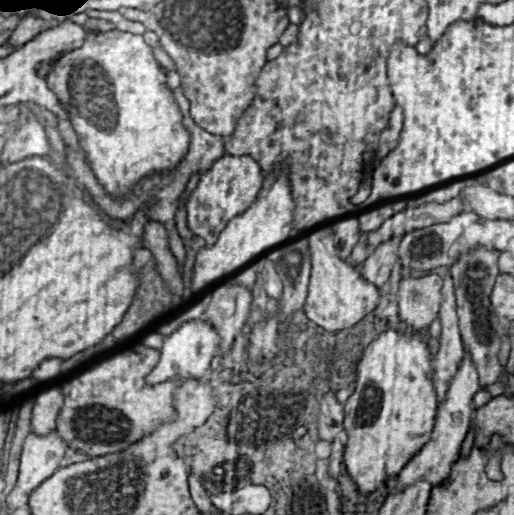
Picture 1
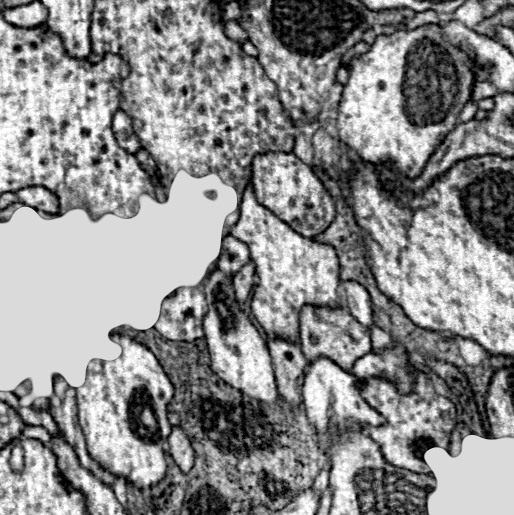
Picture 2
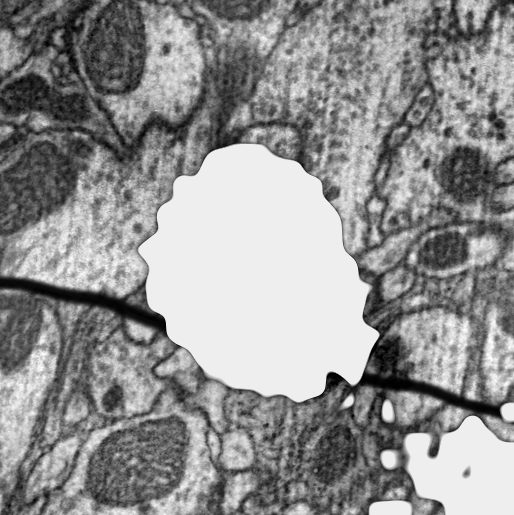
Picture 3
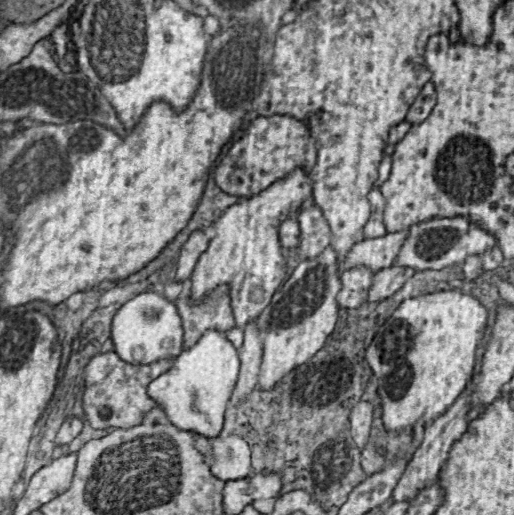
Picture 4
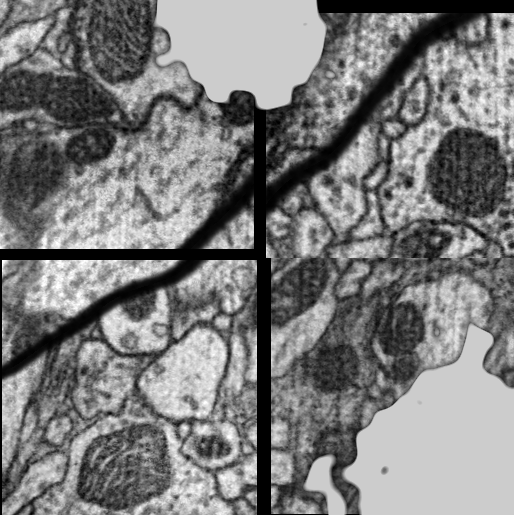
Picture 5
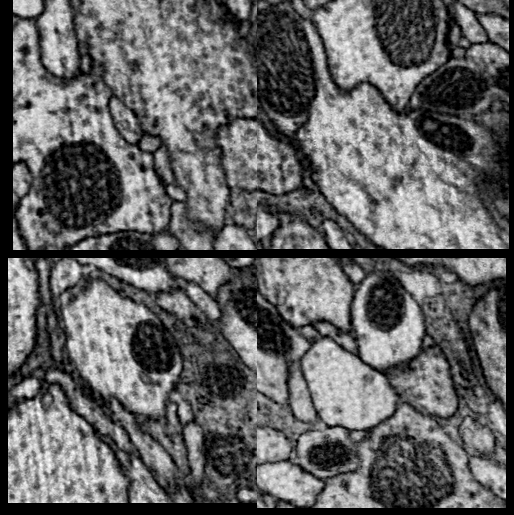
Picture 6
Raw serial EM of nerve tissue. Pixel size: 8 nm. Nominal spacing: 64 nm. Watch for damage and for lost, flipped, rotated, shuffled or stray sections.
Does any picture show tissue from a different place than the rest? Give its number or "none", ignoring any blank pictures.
none

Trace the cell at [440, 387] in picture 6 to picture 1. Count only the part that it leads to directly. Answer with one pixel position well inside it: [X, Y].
[107, 404]

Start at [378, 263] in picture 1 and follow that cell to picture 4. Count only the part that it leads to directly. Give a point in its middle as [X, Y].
[388, 282]

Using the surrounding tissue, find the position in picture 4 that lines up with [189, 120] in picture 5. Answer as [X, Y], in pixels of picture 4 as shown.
[181, 114]

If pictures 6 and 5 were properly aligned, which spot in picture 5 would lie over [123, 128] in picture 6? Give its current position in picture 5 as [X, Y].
[416, 113]

